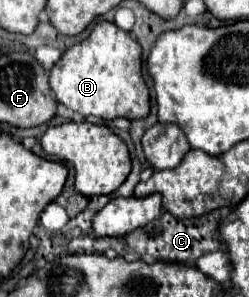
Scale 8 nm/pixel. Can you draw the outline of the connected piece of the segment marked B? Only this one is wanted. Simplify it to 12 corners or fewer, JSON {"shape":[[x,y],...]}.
{"shape":[[99,22],[49,72],[83,118],[149,114],[141,46]]}

